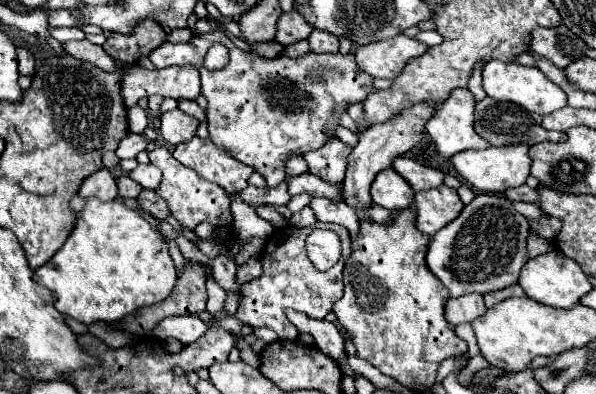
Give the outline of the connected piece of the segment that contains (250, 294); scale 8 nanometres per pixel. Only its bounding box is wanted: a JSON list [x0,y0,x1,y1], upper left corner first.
[236,225,352,341]

